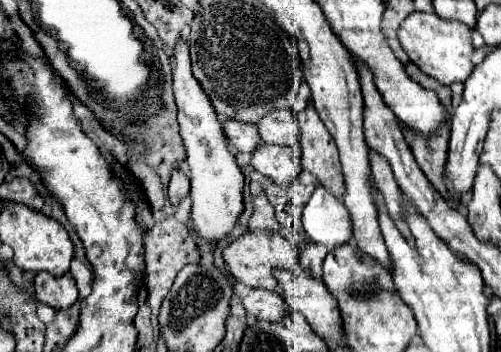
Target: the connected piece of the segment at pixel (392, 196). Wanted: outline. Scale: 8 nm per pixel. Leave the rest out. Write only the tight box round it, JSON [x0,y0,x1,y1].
[370,151,410,239]

